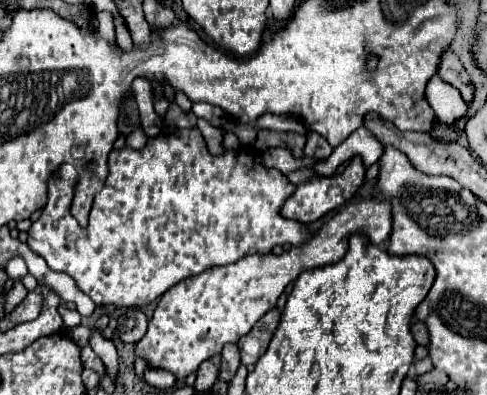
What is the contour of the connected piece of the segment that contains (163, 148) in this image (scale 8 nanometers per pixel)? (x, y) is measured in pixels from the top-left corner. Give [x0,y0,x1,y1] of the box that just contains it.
[28,129,310,307]

